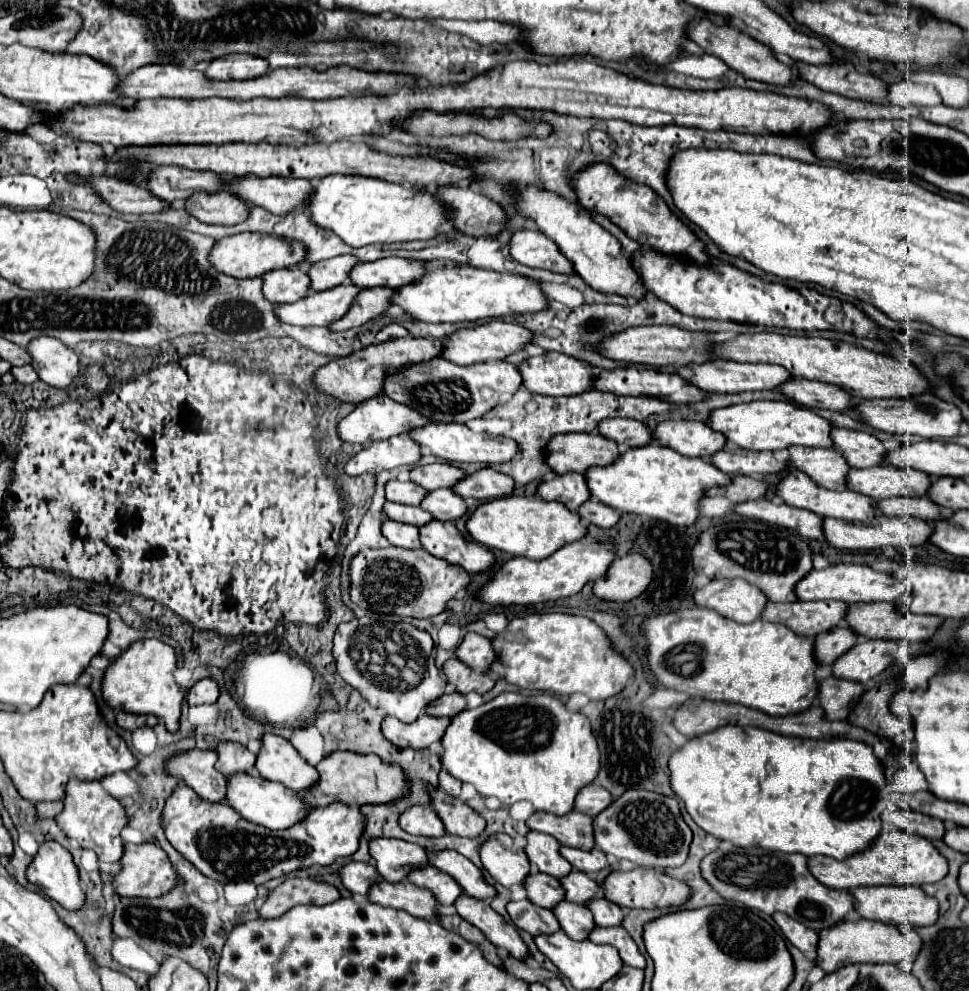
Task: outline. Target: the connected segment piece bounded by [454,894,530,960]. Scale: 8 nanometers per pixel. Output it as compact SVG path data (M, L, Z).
M462 894L462 898L458 898L458 902L454 906L466 922L470 922L478 930L482 930L494 946L504 948L512 958L526 960L530 956L518 930L512 924L504 922L504 918L498 912L494 912L488 902Z

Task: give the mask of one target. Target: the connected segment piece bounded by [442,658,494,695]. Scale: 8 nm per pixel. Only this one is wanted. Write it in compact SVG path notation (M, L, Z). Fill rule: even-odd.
M450 658L444 668L442 674L446 676L446 680L450 684L456 686L456 690L460 694L468 694L468 692L475 691L481 695L486 694L488 690L494 688L494 680L490 680L488 674L474 672L470 670L464 662L460 662L458 658Z

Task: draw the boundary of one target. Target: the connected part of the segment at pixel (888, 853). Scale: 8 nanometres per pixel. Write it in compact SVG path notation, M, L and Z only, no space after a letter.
M894 830L894 832L882 832L866 854L854 854L854 858L846 858L846 862L838 862L836 858L810 858L808 868L814 874L814 878L818 878L824 886L834 890L852 890L858 886L882 886L882 884L900 884L900 886L932 884L948 874L948 860L934 848L930 840L922 836L904 834L902 830Z

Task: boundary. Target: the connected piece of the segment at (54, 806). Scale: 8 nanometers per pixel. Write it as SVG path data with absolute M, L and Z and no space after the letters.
M40 802L36 806L38 806L38 812L42 814L42 818L54 818L62 812L62 802Z

